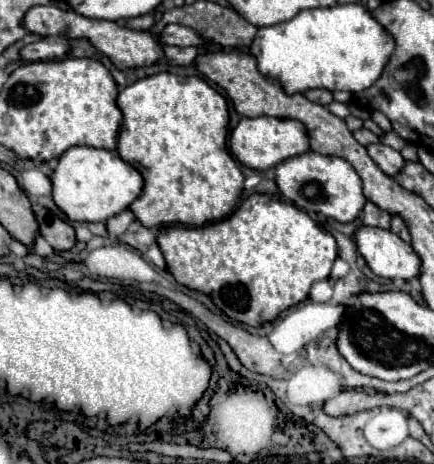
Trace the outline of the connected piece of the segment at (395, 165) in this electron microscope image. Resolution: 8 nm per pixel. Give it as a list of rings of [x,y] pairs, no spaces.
[[[371,144],[367,146],[369,156],[373,158],[373,162],[391,178],[395,178],[403,168],[405,168],[405,160],[401,156],[401,152],[393,150],[391,146],[383,146],[383,144]]]

